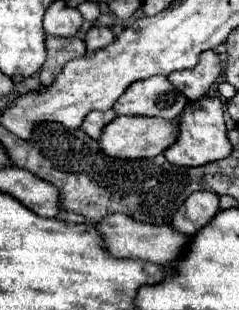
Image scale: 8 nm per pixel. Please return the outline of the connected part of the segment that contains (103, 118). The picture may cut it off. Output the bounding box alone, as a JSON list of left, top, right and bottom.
[82,110,116,140]

